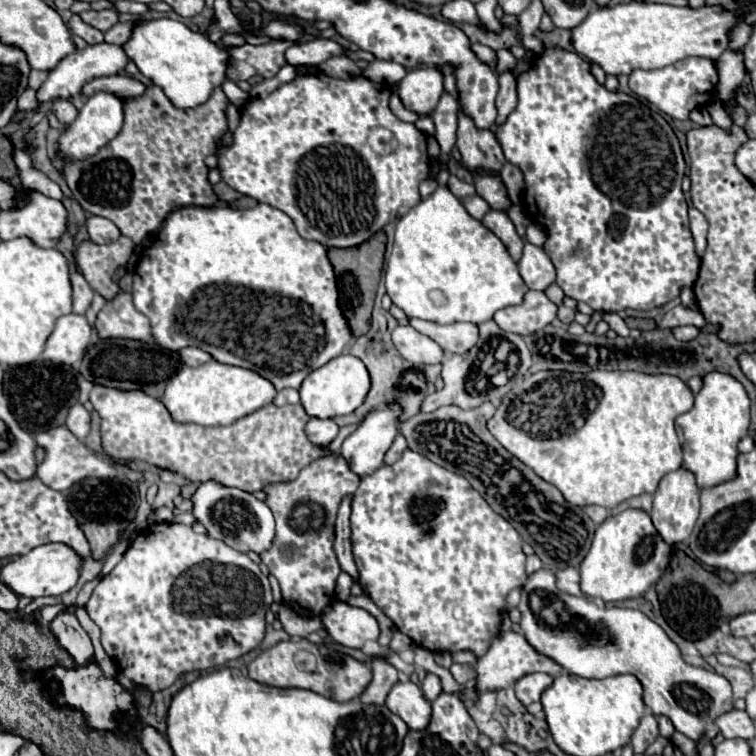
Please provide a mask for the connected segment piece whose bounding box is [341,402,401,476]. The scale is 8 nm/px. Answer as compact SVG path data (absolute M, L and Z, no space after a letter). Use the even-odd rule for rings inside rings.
M387 402L383 408L375 408L371 410L361 424L355 428L353 434L349 434L343 444L341 444L341 456L349 462L349 468L359 474L373 474L377 468L381 468L383 464L383 456L389 450L389 446L393 444L397 432L399 432L399 414L401 414L401 406L397 402Z

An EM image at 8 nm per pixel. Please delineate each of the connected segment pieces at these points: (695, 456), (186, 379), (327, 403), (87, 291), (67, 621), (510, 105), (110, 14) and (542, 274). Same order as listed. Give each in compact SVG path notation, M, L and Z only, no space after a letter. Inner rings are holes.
M707 374L693 408L675 420L683 450L683 468L695 476L699 488L713 488L737 476L737 444L747 436L747 428L749 396L745 388L735 378L729 378L729 374Z
M217 360L205 366L183 366L165 388L161 402L169 410L171 418L179 424L199 424L199 426L227 426L235 420L267 406L273 402L277 390L275 386L261 378L257 372L221 364Z
M341 354L333 358L333 362L321 366L321 370L313 370L313 374L309 374L309 378L305 378L305 382L301 384L299 394L301 404L309 416L335 418L335 416L347 416L353 410L357 410L363 404L369 388L371 380L365 364L357 356Z
M77 272L71 274L71 284L73 284L73 314L85 314L87 308L91 306L93 290L87 284L87 280Z
M71 612L59 614L51 622L51 630L57 636L57 640L61 642L61 646L65 646L65 650L69 650L69 654L73 654L73 658L79 666L87 666L93 662L97 664L95 650L93 650L93 644L89 640L87 632L81 628L79 620Z
M503 72L499 76L499 94L497 94L497 120L495 124L501 126L507 116L517 106L517 80L511 72Z
M87 10L87 12L81 14L81 18L85 22L89 22L91 26L95 26L97 30L107 32L119 20L119 14L115 10L99 10L99 12L97 10Z
M525 242L523 256L519 260L519 274L529 290L545 290L555 282L555 266L541 246Z

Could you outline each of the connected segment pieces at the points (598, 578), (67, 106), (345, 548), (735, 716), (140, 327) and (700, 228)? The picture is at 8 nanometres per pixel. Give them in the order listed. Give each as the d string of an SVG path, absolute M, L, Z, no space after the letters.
M625 510L617 516L609 516L595 532L593 544L579 564L581 592L589 598L601 598L603 602L619 602L645 594L665 572L673 554L673 546L665 544L647 512Z
M53 100L51 110L55 112L57 120L63 124L71 124L73 118L77 118L77 108L69 100Z
M345 496L339 514L337 514L337 530L335 530L335 554L341 564L341 570L353 576L353 580L359 578L353 554L351 554L351 528L349 528L349 516L351 516L351 496Z
M731 708L729 712L717 716L715 718L715 724L717 724L719 732L725 738L745 738L745 740L749 740L749 738L755 736L755 724L745 714L745 710Z
M119 290L113 300L107 300L95 318L99 338L133 338L147 342L151 338L151 324L145 314L133 306L129 292Z
M689 208L689 222L691 222L691 232L693 232L693 238L695 238L697 254L703 256L705 246L707 246L707 228L709 228L709 224L697 208Z

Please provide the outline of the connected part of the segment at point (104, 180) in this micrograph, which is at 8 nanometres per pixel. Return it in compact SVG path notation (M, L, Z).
M151 84L141 98L123 104L123 128L107 146L103 146L95 156L87 160L65 162L63 174L67 178L67 186L71 188L83 210L93 216L109 218L111 222L115 222L123 236L139 244L147 234L157 232L173 210L185 206L215 206L219 202L211 184L207 182L209 170L203 160L205 156L215 152L213 146L217 138L227 132L225 108L227 98L221 90L217 90L217 94L213 94L213 98L205 102L205 106L197 106L193 110L177 110L165 98L165 94L161 94L161 88Z

